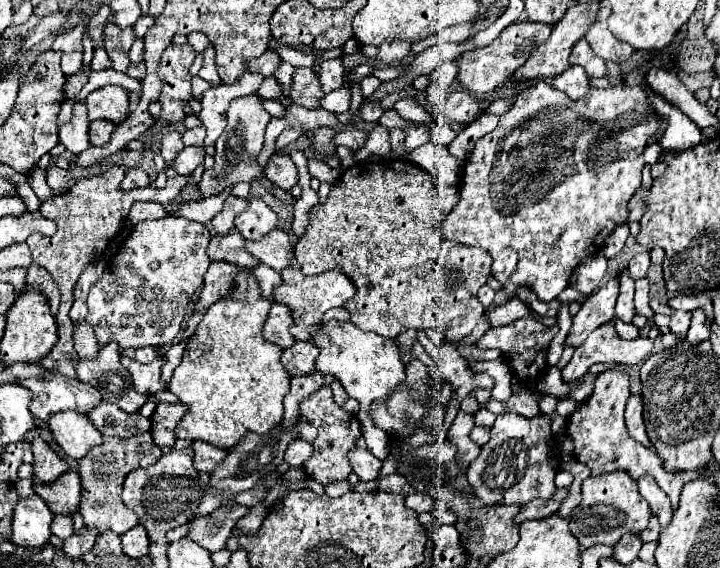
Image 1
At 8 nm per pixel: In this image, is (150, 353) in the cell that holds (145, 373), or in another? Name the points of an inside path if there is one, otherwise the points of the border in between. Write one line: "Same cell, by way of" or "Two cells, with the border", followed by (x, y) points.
Two cells, with the border (121, 355), (129, 356), (130, 358), (136, 360), (136, 362), (141, 362), (144, 364), (150, 364), (150, 362), (157, 360), (160, 356)

